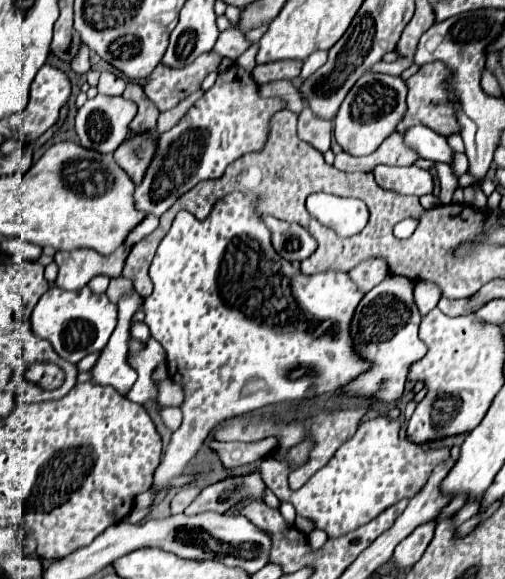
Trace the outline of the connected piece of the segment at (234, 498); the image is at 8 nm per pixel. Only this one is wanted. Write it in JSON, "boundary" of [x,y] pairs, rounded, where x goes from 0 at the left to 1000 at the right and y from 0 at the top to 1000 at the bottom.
{"boundary":[[[513,813],[485,824],[453,824],[426,838],[414,838],[398,848],[398,855],[366,879],[370,889],[390,889],[406,883],[446,886],[457,876],[473,872],[485,862],[517,862],[525,848],[525,834],[513,824]]]}

